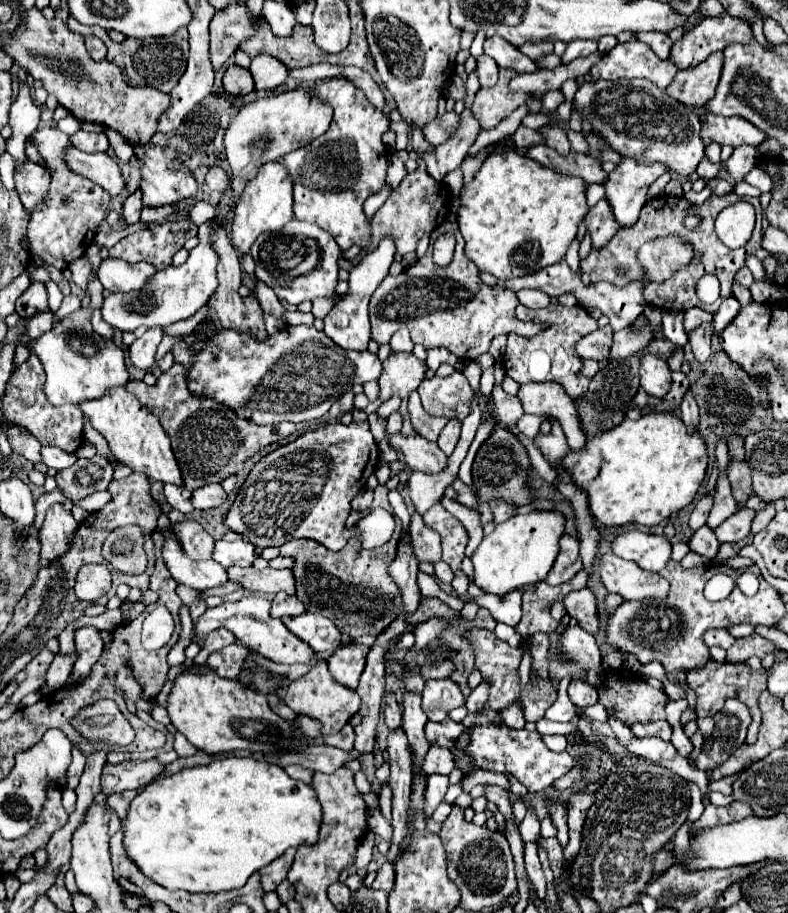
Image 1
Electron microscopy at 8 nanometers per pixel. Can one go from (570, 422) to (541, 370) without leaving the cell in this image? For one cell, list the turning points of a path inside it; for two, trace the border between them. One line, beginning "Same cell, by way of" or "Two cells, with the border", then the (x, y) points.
Two cells, with the border (521, 384), (526, 384), (529, 382), (555, 381), (561, 383), (562, 387), (564, 387), (564, 389), (566, 390), (566, 393), (574, 400)

